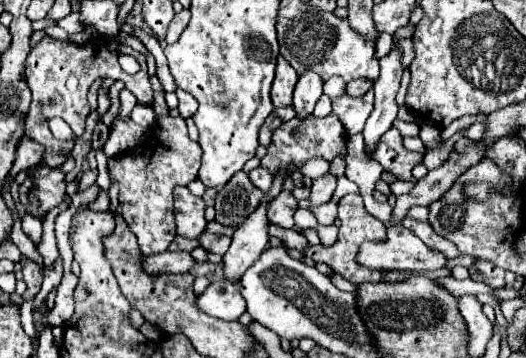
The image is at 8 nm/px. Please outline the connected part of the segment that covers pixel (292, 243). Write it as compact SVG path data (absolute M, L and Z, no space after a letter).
M270 225L268 227L268 233L270 235L274 235L274 237L278 237L288 249L296 249L296 251L306 251L308 249L308 241L306 241L306 237L304 235L300 235L300 233L296 233L294 229L282 229L282 227L276 227L276 225Z

